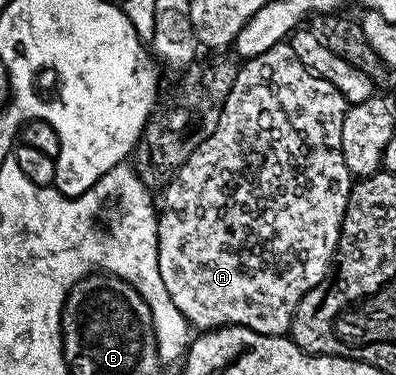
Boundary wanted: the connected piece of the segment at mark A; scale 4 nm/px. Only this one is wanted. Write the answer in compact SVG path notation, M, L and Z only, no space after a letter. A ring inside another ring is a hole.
M288 43L272 47L260 55L241 62L238 74L236 75L236 83L232 83L232 91L228 91L227 101L223 105L223 113L220 115L220 121L216 126L216 131L212 132L212 135L209 135L208 139L201 142L200 145L192 151L192 155L189 156L188 161L180 167L178 173L175 173L172 180L168 182L164 188L164 192L161 194L161 196L163 196L162 201L160 197L160 212L158 215L158 258L160 259L160 275L164 279L164 287L168 290L168 295L172 299L172 303L176 303L176 311L180 311L180 315L184 315L184 319L195 330L209 331L211 329L225 329L228 325L242 325L245 329L251 329L252 331L263 333L269 337L280 337L289 334L290 324L292 323L294 312L300 303L300 299L305 293L312 291L312 287L316 287L316 283L320 283L325 279L334 260L334 250L338 248L338 233L342 229L342 215L346 211L346 200L350 198L350 186L352 184L352 176L349 173L348 167L346 167L341 149L342 123L344 122L347 108L348 106L344 95L340 95L340 91L336 91L336 87L332 87L332 83L320 79L316 74L310 72L309 69L303 67L300 63L300 59L296 59L296 51L292 51L292 47ZM272 217L276 217L274 223L280 225L280 227L276 227L276 229L280 229L280 233L276 233L274 229L270 229L270 227L272 227L272 221L270 221ZM270 243L280 243L280 245L312 245L312 247L284 247L286 251L282 251L282 247L270 247Z

